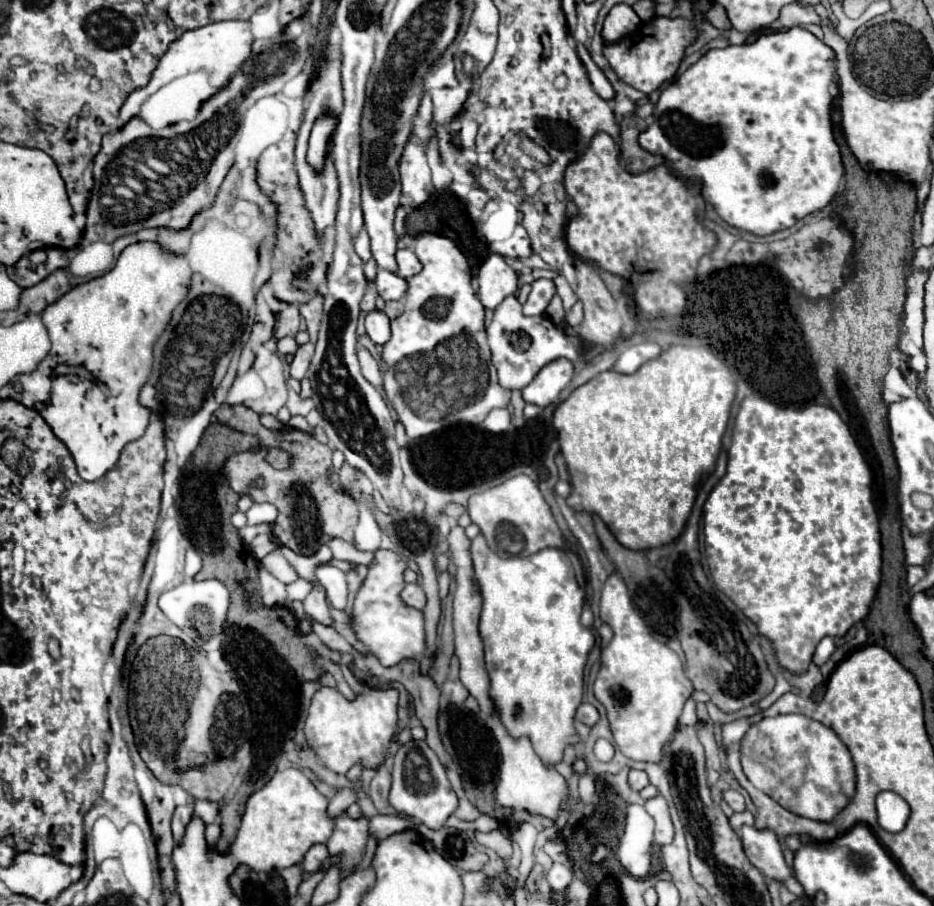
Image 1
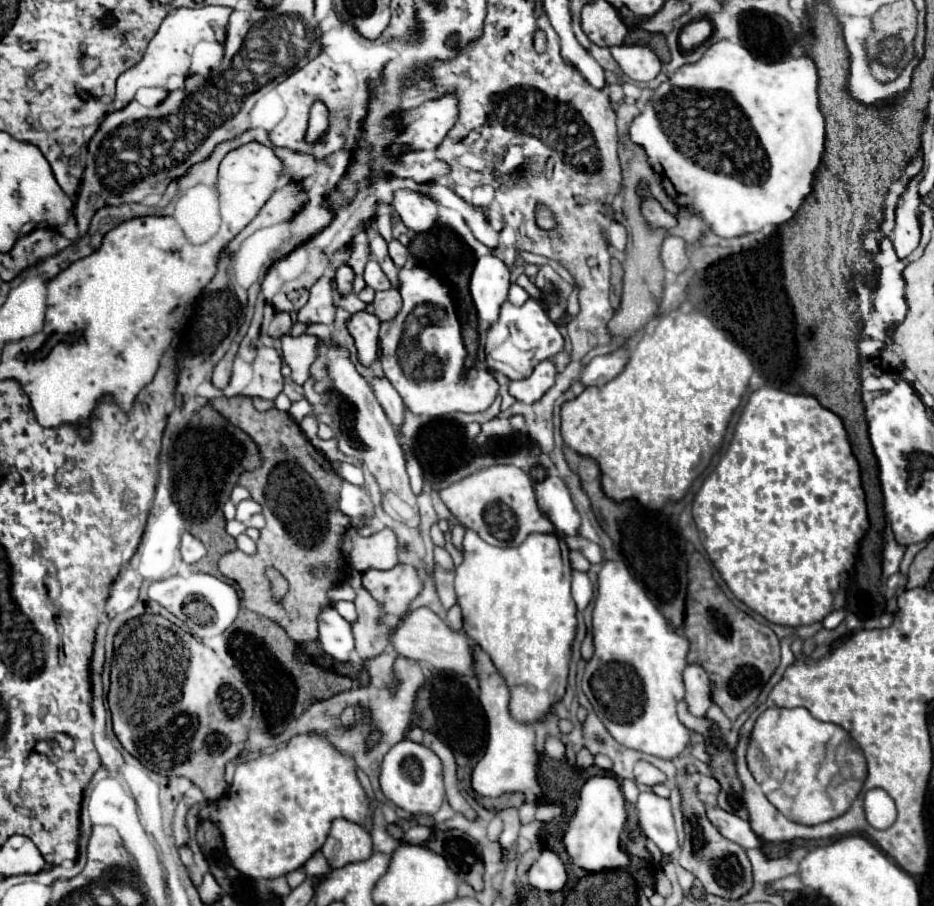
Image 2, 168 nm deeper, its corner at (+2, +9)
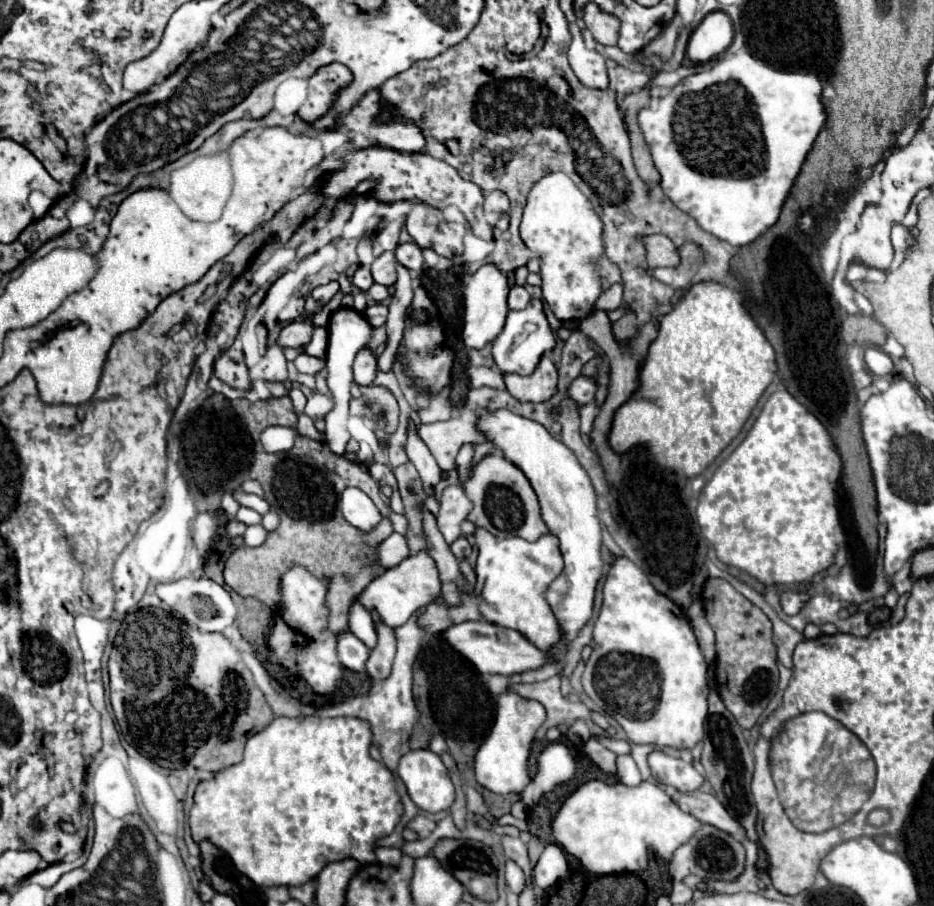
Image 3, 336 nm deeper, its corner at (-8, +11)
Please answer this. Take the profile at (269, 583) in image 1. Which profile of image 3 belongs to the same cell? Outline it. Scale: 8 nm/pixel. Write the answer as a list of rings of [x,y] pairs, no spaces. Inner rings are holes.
[[[257,524],[257,526],[247,526],[247,532],[243,534],[243,538],[245,538],[245,544],[247,544],[247,546],[259,546],[259,544],[265,542],[267,530],[265,530],[261,524]]]

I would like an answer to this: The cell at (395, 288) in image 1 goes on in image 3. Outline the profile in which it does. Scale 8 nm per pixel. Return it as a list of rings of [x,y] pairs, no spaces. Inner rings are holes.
[[[383,252],[381,256],[375,258],[373,266],[371,266],[371,274],[373,280],[383,284],[383,286],[393,286],[397,280],[397,260],[393,252]]]

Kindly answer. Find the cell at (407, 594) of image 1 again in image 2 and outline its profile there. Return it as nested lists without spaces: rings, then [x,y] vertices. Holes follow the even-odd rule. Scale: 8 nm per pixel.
[[[397,564],[391,570],[367,570],[363,572],[365,588],[391,616],[403,616],[409,610],[411,600],[421,592],[421,580],[417,570],[407,564]]]

